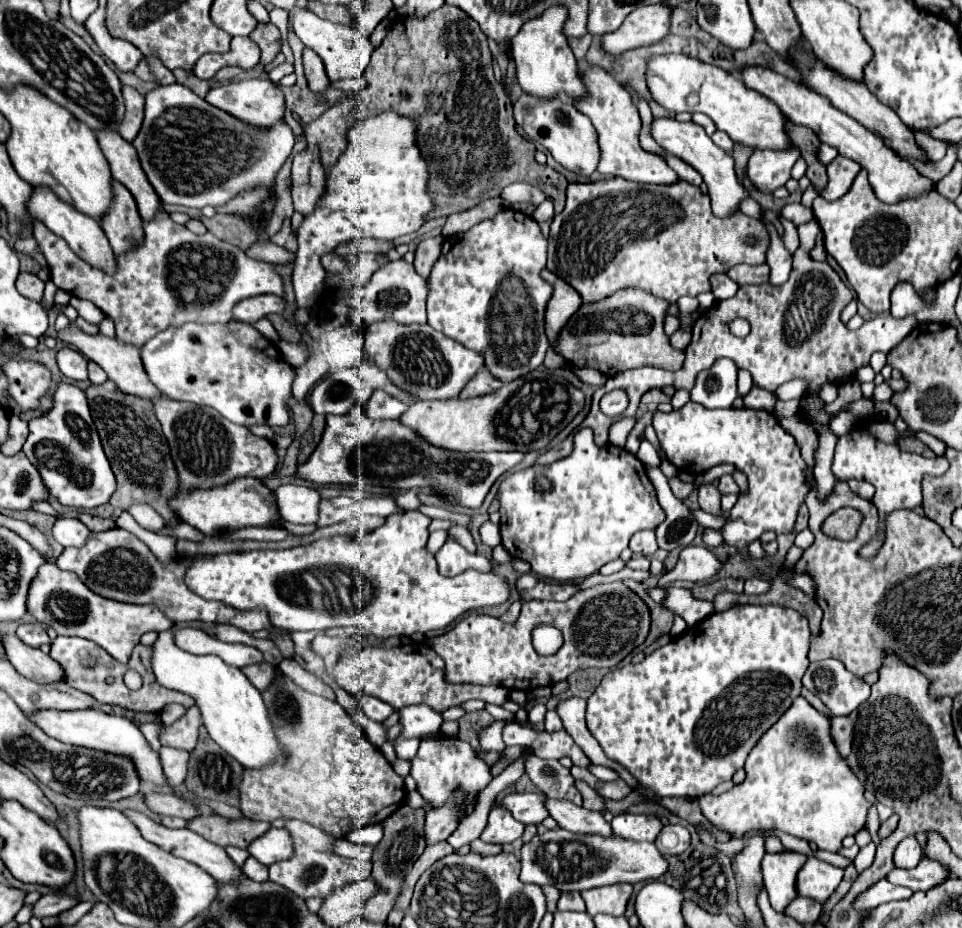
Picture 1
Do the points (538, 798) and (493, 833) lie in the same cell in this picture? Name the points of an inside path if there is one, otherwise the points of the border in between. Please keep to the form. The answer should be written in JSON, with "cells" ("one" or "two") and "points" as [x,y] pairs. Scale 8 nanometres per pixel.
{"cells":"two","points":[[498,806],[508,808],[508,810],[514,815],[514,818],[516,818],[518,822],[521,822],[525,825]]}

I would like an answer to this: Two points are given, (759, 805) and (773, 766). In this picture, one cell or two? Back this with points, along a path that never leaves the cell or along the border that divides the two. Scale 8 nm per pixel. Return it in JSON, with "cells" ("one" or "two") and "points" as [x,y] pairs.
{"cells":"one","points":[[764,794]]}

